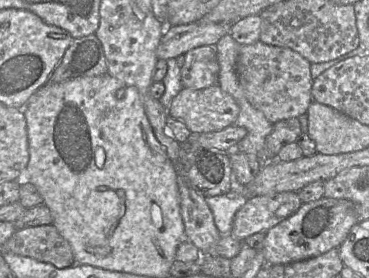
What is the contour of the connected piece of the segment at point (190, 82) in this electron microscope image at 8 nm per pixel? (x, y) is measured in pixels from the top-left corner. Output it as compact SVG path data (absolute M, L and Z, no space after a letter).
M215 46L193 48L185 54L185 64L181 68L182 86L199 90L217 85L219 70Z

